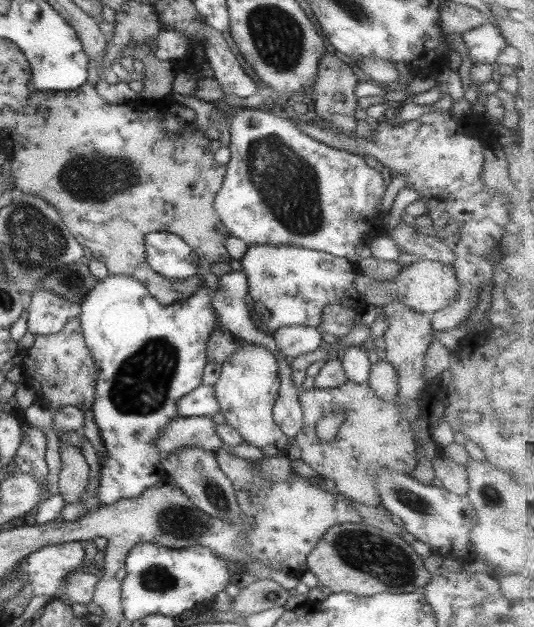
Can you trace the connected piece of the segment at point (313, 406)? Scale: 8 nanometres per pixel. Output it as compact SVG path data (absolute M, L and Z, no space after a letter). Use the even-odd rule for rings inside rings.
M348 381L339 387L329 389L317 389L315 387L309 390L298 388L298 402L303 410L303 428L294 436L294 441L301 453L301 461L307 464L322 479L327 478L334 483L334 488L339 494L343 495L351 502L359 503L365 506L380 505L379 495L375 489L373 474L379 468L385 468L389 472L397 472L410 476L416 466L416 443L413 439L413 433L409 429L409 422L398 410L395 401L383 401L379 399L368 384L357 385ZM337 413L344 413L343 421L337 427L337 433L331 443L323 443L315 435L315 425L322 417Z

